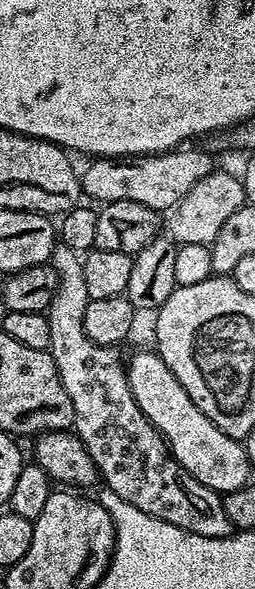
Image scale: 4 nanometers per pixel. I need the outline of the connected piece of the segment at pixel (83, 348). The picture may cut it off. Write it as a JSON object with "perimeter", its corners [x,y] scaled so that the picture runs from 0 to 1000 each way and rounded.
{"perimeter":[[[220,414],[200,428],[192,448],[231,469],[231,491],[208,501],[200,518],[184,525],[192,542],[192,582],[208,616],[224,616],[224,630],[239,650],[255,657],[255,671],[286,677],[294,699],[290,733],[325,747],[325,757],[349,766],[365,786],[380,793],[400,822],[443,832],[490,854],[522,854],[537,868],[569,868],[647,888],[678,888],[678,895],[710,895],[757,908],[808,912],[910,910],[914,893],[898,888],[898,874],[882,874],[875,846],[839,837],[804,820],[757,813],[741,800],[725,800],[671,774],[655,750],[635,739],[569,711],[553,691],[537,691],[537,677],[522,677],[522,664],[506,657],[486,608],[467,608],[471,594],[427,586],[384,586],[333,569],[325,537],[345,514],[333,494],[333,467],[314,431],[290,430],[267,416]]]}

